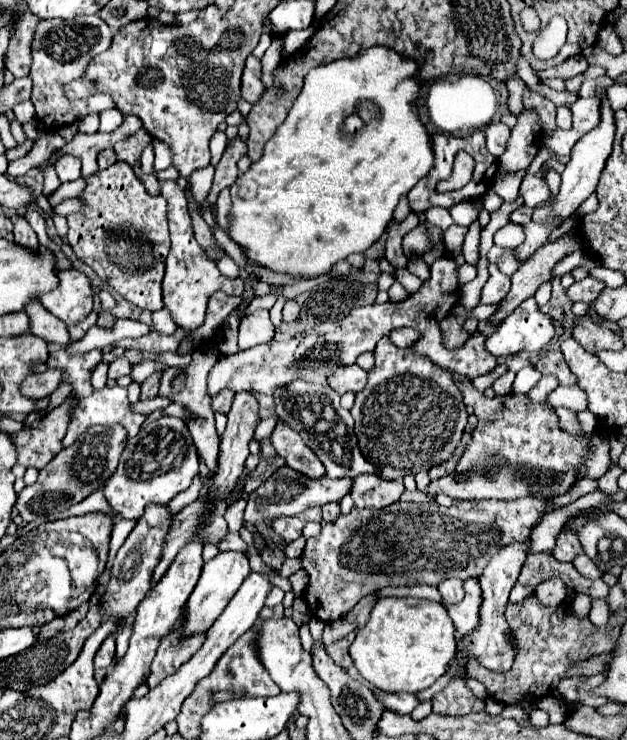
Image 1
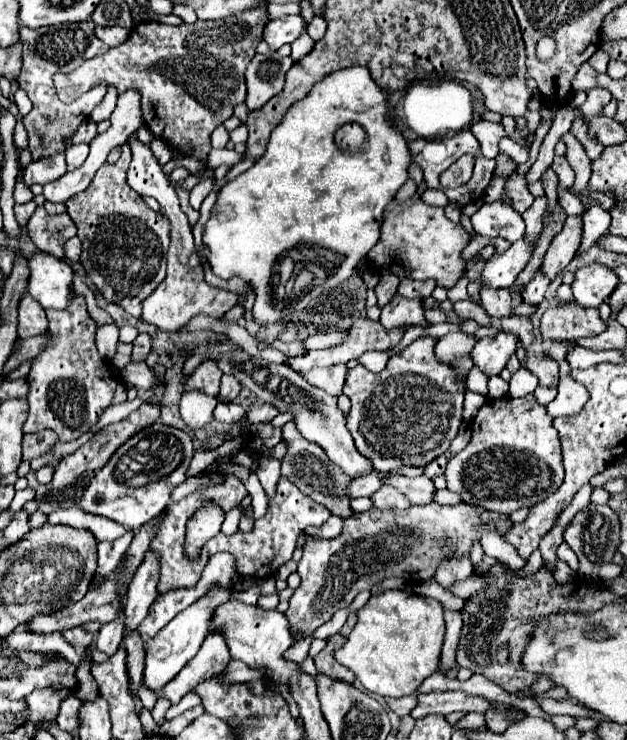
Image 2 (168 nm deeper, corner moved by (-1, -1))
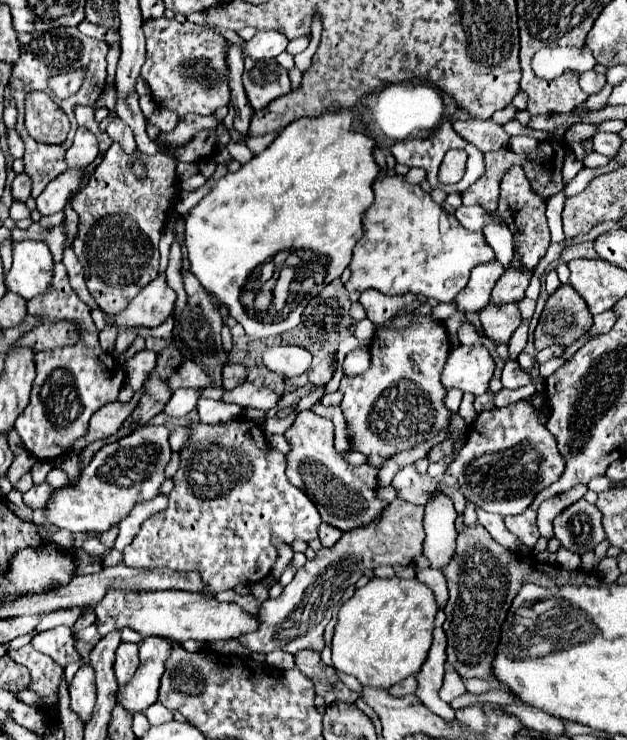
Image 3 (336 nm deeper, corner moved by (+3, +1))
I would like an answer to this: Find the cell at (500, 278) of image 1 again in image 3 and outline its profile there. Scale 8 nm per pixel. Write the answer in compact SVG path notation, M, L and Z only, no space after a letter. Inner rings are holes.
M488 303L480 313L480 321L482 321L484 335L488 335L490 339L508 343L508 339L520 325L520 311L514 303L510 305L494 305L494 303L490 305Z

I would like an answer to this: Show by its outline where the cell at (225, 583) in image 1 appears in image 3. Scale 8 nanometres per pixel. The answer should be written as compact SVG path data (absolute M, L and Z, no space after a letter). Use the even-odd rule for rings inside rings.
M146 637L140 643L140 667L126 687L118 689L118 701L132 715L148 709L158 699L158 685L164 663L174 649L174 641L166 637Z

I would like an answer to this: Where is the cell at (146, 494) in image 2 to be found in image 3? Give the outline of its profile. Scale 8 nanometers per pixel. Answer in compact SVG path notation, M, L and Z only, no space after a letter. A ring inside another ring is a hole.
M144 425L120 441L104 445L84 467L76 487L58 489L52 493L46 513L48 521L58 529L72 533L108 531L126 519L134 505L152 501L164 483L164 471L170 463L170 431L164 425Z

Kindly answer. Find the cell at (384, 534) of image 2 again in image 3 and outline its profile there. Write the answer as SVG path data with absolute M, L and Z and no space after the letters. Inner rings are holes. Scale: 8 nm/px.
M392 501L382 513L380 517L376 517L370 525L366 527L356 527L350 531L344 531L342 537L336 541L334 547L322 547L320 551L316 551L316 557L306 561L304 567L300 567L294 575L294 579L284 587L282 595L276 599L268 599L262 607L258 617L262 617L262 625L258 627L256 633L250 633L246 637L242 637L242 645L246 645L248 649L256 651L256 653L270 653L276 649L282 651L290 651L296 653L300 649L314 649L314 651L322 651L324 649L324 627L328 625L330 617L332 617L332 607L342 599L342 593L350 587L356 585L356 581L362 577L362 571L366 565L362 563L384 563L384 565L410 565L414 561L414 557L422 555L422 541L424 541L424 529L422 529L422 519L424 519L424 507L420 505L410 505L406 501Z

